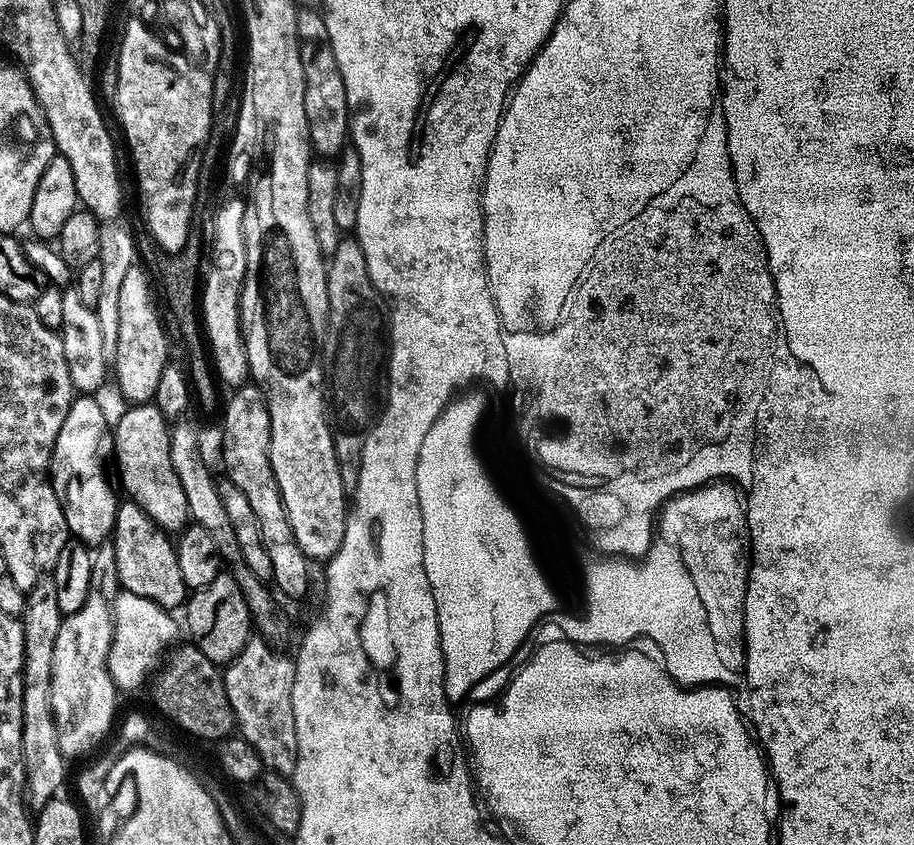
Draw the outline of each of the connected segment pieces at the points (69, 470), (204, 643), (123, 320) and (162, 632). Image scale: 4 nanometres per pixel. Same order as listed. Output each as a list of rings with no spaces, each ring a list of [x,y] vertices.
[[[80,394],[73,399],[70,410],[66,414],[66,422],[62,422],[62,430],[58,430],[58,438],[54,442],[50,469],[52,485],[60,499],[69,533],[85,546],[99,546],[112,535],[118,503],[116,492],[108,481],[108,464],[110,468],[110,457],[114,452],[112,434],[113,429],[106,424],[105,416],[102,415],[101,407],[95,402],[94,396]]]
[[[228,570],[221,571],[220,576],[214,578],[214,582],[210,582],[210,586],[195,589],[189,595],[183,612],[188,619],[191,643],[195,644],[198,650],[202,650],[202,654],[206,654],[206,658],[210,658],[210,662],[217,666],[231,664],[232,659],[243,650],[254,632],[246,598]]]
[[[134,263],[123,277],[122,286],[119,287],[118,299],[118,336],[114,341],[114,381],[121,390],[129,405],[147,404],[155,397],[158,380],[162,377],[165,367],[170,364],[168,358],[169,333],[166,325],[154,303],[154,293],[148,278],[148,273],[139,263]]]
[[[123,590],[117,593],[116,600],[114,596],[111,601],[112,641],[108,651],[108,669],[117,689],[124,693],[132,692],[143,684],[145,687],[150,673],[161,663],[166,649],[177,643],[176,620],[169,609],[150,602],[150,598],[138,598],[138,594]]]

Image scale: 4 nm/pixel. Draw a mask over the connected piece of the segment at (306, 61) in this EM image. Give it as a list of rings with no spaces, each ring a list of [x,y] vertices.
[[[301,7],[296,14],[302,74],[306,78],[306,122],[310,126],[312,151],[320,158],[336,158],[350,140],[350,117],[346,102],[346,86],[334,58],[330,30],[326,30],[323,11]]]

